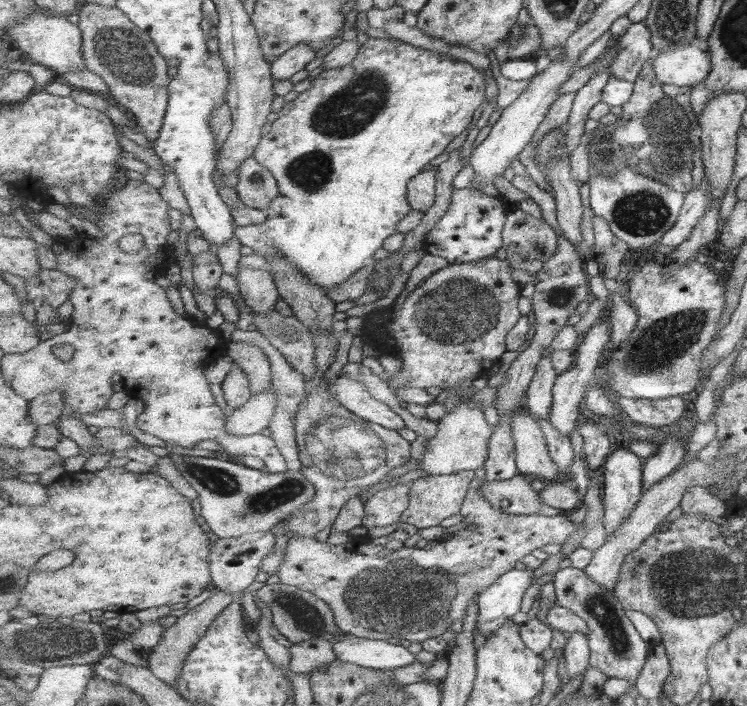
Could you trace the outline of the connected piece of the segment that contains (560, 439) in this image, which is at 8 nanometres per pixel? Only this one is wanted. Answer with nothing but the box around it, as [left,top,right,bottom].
[533,417,575,471]

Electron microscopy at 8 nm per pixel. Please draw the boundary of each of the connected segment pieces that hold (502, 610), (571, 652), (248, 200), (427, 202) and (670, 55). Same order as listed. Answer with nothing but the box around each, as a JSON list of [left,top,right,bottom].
[[475,569,536,638],[564,632,591,679],[235,158,279,210],[407,166,438,211],[654,44,714,85]]

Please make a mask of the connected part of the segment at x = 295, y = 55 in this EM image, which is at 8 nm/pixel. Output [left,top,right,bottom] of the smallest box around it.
[272,46,317,80]

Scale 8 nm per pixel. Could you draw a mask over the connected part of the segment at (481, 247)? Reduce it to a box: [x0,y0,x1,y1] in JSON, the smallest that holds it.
[424,186,510,264]

